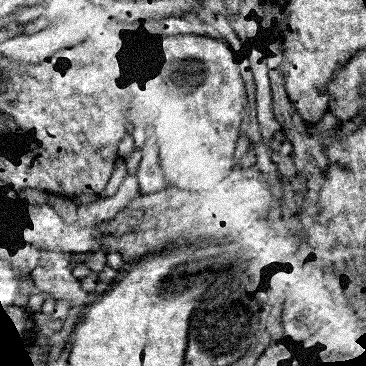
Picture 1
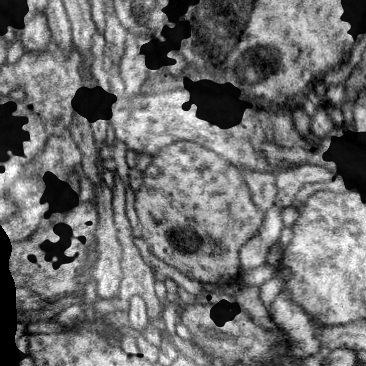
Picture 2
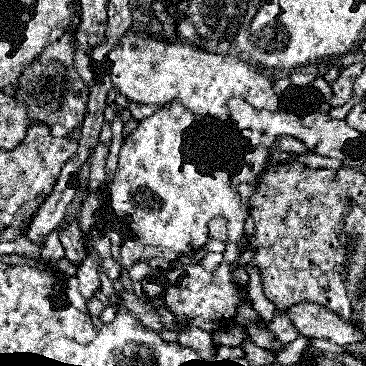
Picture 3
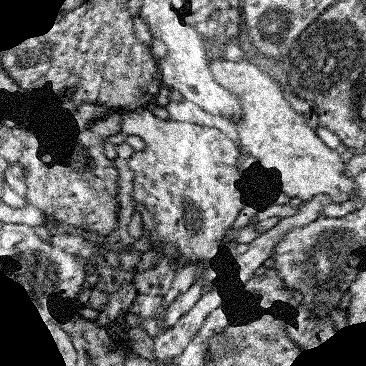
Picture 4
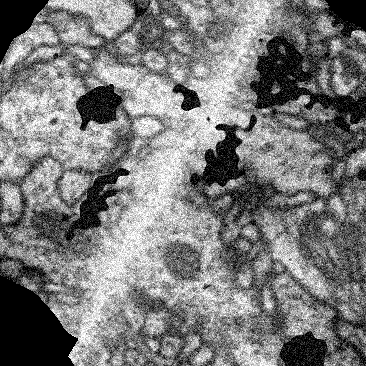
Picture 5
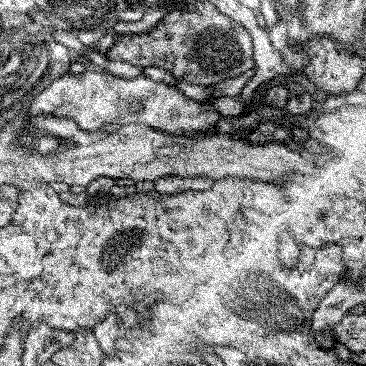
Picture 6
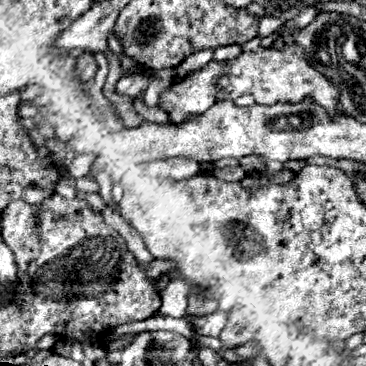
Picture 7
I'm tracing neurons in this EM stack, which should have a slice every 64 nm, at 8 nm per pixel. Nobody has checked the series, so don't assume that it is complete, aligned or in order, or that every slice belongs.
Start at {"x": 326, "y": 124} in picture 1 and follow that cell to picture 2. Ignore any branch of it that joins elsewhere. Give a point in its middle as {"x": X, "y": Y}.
{"x": 86, "y": 193}

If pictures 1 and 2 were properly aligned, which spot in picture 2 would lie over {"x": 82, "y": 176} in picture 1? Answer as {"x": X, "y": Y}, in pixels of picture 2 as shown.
{"x": 340, "y": 202}

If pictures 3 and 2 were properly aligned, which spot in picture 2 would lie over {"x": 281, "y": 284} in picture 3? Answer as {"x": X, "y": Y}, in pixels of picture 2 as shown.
{"x": 338, "y": 306}

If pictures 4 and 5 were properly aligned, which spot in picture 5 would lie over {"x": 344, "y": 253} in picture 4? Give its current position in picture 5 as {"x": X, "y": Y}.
{"x": 332, "y": 239}

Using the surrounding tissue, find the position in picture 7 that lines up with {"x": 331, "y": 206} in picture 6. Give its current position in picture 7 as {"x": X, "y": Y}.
{"x": 21, "y": 171}

